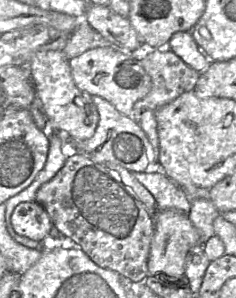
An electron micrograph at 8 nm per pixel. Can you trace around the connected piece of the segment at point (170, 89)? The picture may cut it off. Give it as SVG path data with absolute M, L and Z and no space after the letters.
M144 46L144 50L136 54L138 62L150 76L152 85L149 93L134 104L128 117L141 127L149 140L152 148L151 163L158 163L159 138L156 112L181 94L193 91L200 73L187 66L177 55L169 50L167 46L159 49L151 49Z

